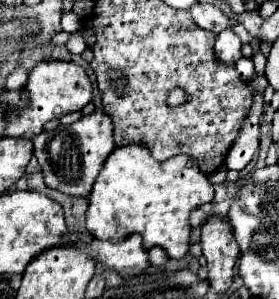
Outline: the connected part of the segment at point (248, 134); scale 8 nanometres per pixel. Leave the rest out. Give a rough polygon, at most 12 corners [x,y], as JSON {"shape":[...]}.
{"shape":[[263,95],[255,97],[243,133],[227,155],[227,169],[241,171],[259,149]]}

